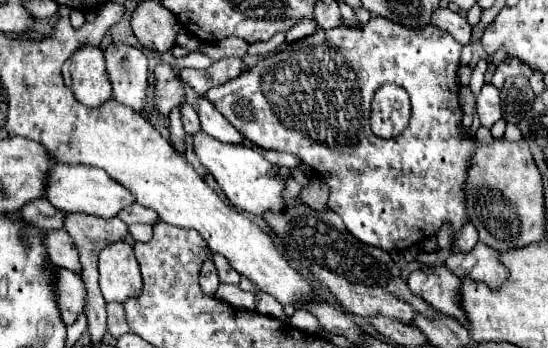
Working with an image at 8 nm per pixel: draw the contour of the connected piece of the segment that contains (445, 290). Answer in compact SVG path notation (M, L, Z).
M440 263L416 269L408 277L408 287L436 311L442 311L444 315L456 317L460 323L464 323L464 313L458 309L460 279L446 265Z

